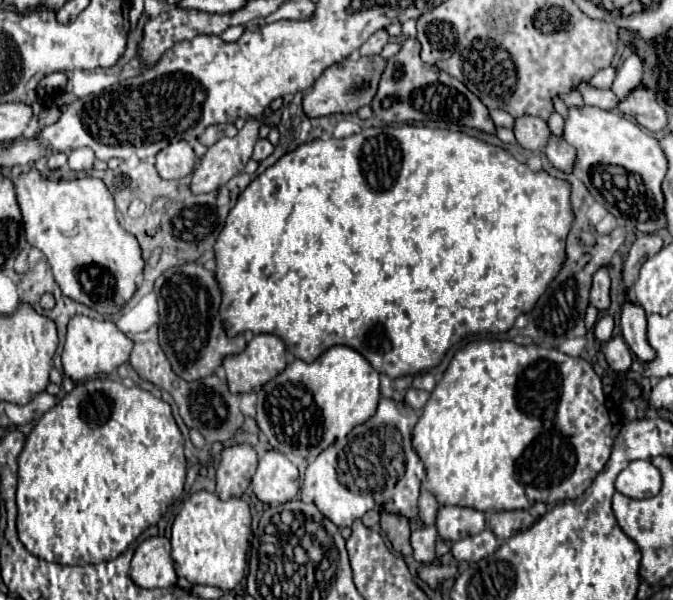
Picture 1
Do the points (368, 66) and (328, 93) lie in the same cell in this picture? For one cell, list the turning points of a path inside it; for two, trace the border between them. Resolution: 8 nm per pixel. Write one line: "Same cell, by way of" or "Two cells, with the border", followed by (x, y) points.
Same cell, by way of (347, 75)

